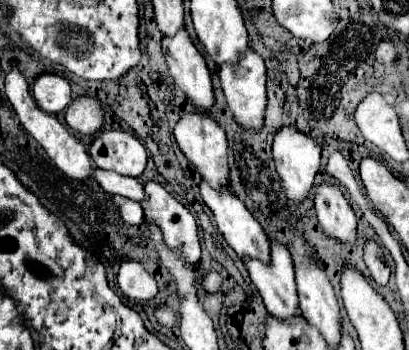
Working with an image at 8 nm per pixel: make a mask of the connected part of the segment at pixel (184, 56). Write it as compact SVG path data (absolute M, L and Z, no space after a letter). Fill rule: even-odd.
M180 28L172 38L164 36L162 50L176 86L186 92L186 96L198 110L210 110L214 104L210 70L204 56L190 40L186 28Z

